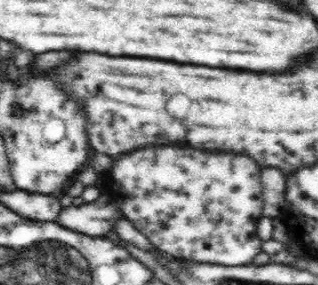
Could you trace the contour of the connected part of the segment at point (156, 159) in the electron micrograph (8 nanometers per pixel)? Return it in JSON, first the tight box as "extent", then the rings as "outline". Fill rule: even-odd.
{"extent":[97,145,264,267],"outline":[[[156,145],[155,147],[148,147],[147,149],[137,149],[133,152],[125,152],[123,156],[119,158],[113,158],[112,169],[106,175],[99,176],[99,182],[97,184],[102,185],[104,183],[104,193],[109,196],[110,200],[115,201],[124,216],[131,221],[131,224],[137,230],[141,231],[151,244],[160,250],[160,252],[166,253],[174,258],[184,258],[185,260],[191,260],[197,263],[217,264],[225,267],[239,266],[239,265],[251,265],[253,258],[262,251],[263,241],[257,236],[257,223],[258,220],[263,217],[264,200],[262,197],[261,186],[261,168],[255,162],[254,158],[237,152],[217,152],[216,150],[201,151],[193,150],[193,148],[177,148],[177,145]]]}

